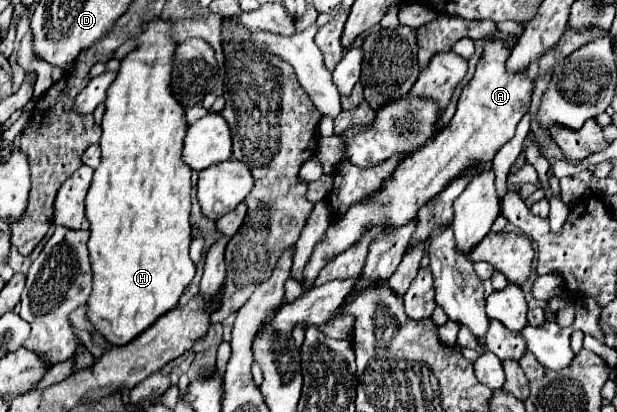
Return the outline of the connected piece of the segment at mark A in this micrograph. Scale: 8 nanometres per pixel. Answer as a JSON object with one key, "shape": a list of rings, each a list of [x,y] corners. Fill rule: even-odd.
{"shape":[[[486,41],[484,55],[478,61],[474,79],[464,87],[456,113],[448,127],[442,127],[424,147],[410,153],[396,169],[394,179],[390,179],[376,197],[370,201],[356,203],[348,209],[348,213],[334,221],[328,231],[324,233],[320,245],[316,245],[316,253],[312,253],[312,261],[306,265],[306,285],[312,287],[318,271],[324,263],[342,253],[344,249],[352,247],[368,225],[386,225],[386,227],[400,227],[406,225],[410,219],[416,217],[418,209],[432,199],[452,177],[458,177],[464,169],[472,165],[486,163],[494,157],[494,153],[514,137],[516,125],[520,123],[522,115],[528,111],[530,95],[532,95],[532,79],[526,73],[508,73],[504,69],[504,61],[512,51],[510,43],[502,41]]]}

